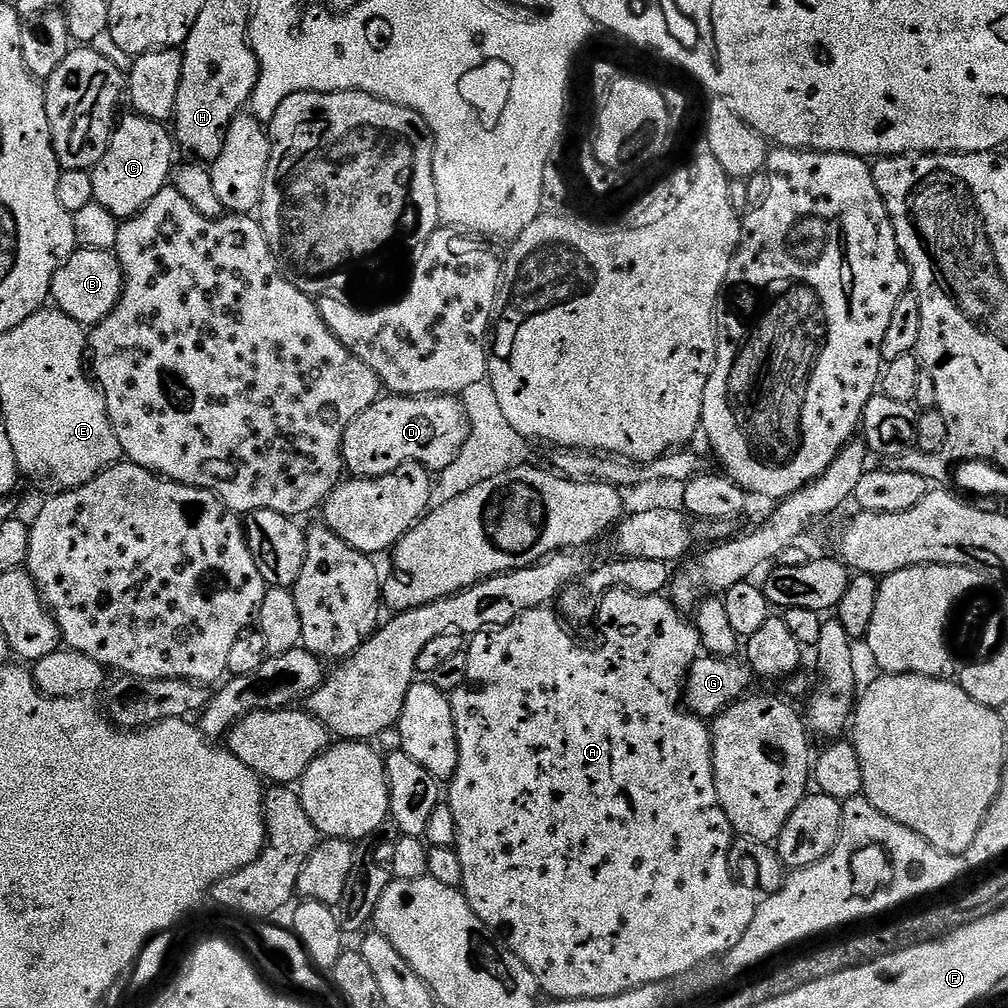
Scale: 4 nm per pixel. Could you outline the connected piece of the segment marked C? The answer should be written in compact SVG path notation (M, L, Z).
M121 115L117 119L115 128L112 129L112 137L106 154L102 154L100 161L90 170L94 178L95 203L106 206L106 210L110 210L110 214L114 214L116 219L121 222L139 214L146 206L146 202L150 202L150 198L154 198L154 194L169 187L174 161L177 159L175 156L176 152L178 153L178 145L173 133L169 129L167 132L164 128L167 127L161 121L151 120L145 116Z

